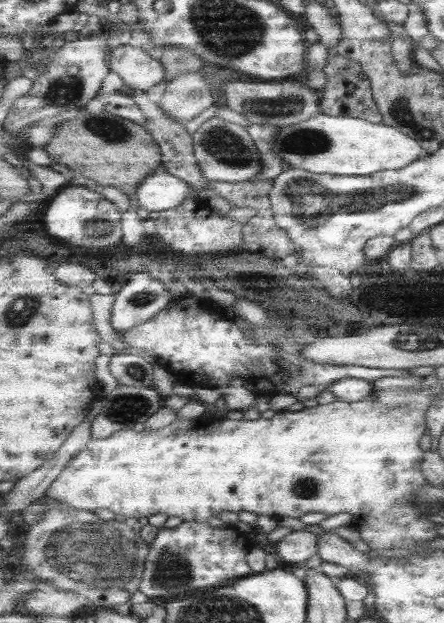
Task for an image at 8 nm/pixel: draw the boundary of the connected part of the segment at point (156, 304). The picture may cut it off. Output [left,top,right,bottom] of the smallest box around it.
[112,272,173,332]

